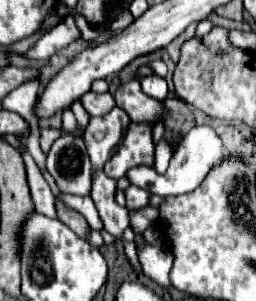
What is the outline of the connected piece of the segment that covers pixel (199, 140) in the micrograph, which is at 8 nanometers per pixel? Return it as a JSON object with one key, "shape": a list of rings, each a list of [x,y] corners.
{"shape":[[[195,126],[191,128],[191,132],[181,140],[181,144],[175,148],[173,158],[169,162],[169,168],[163,176],[156,174],[155,170],[150,171],[148,166],[137,166],[131,168],[127,172],[127,178],[131,180],[131,184],[157,194],[157,196],[179,196],[179,194],[187,194],[193,192],[203,180],[205,176],[211,172],[213,166],[217,166],[223,160],[223,142],[221,138],[215,134],[213,128],[209,126]]]}

